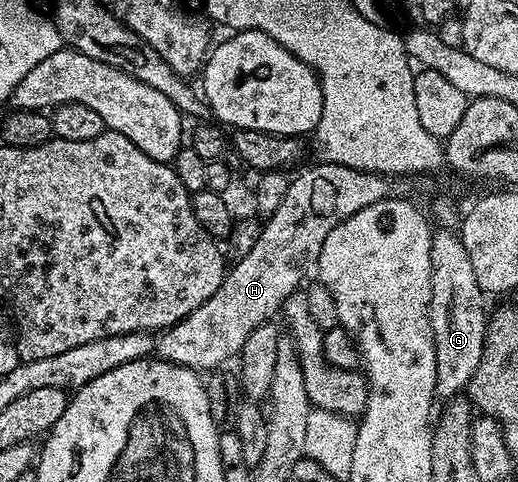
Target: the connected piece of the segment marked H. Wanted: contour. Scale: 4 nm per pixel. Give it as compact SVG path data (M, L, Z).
M318 161L315 167L300 172L296 177L294 175L290 179L284 201L277 206L270 218L262 223L262 232L260 237L256 237L256 245L249 250L243 260L233 264L225 272L223 283L216 289L216 293L212 294L212 297L204 301L194 312L188 313L188 317L184 317L179 323L172 324L157 336L157 358L205 373L213 367L220 366L221 363L228 362L230 358L231 362L241 355L244 341L248 341L252 329L271 322L281 312L284 301L288 301L291 293L299 290L311 278L312 272L318 266L320 249L328 233L332 233L336 225L352 217L360 209L368 205L376 205L376 201L381 199L391 198L395 194L394 183L393 178L385 175L350 169L348 165L336 165L325 161Z

